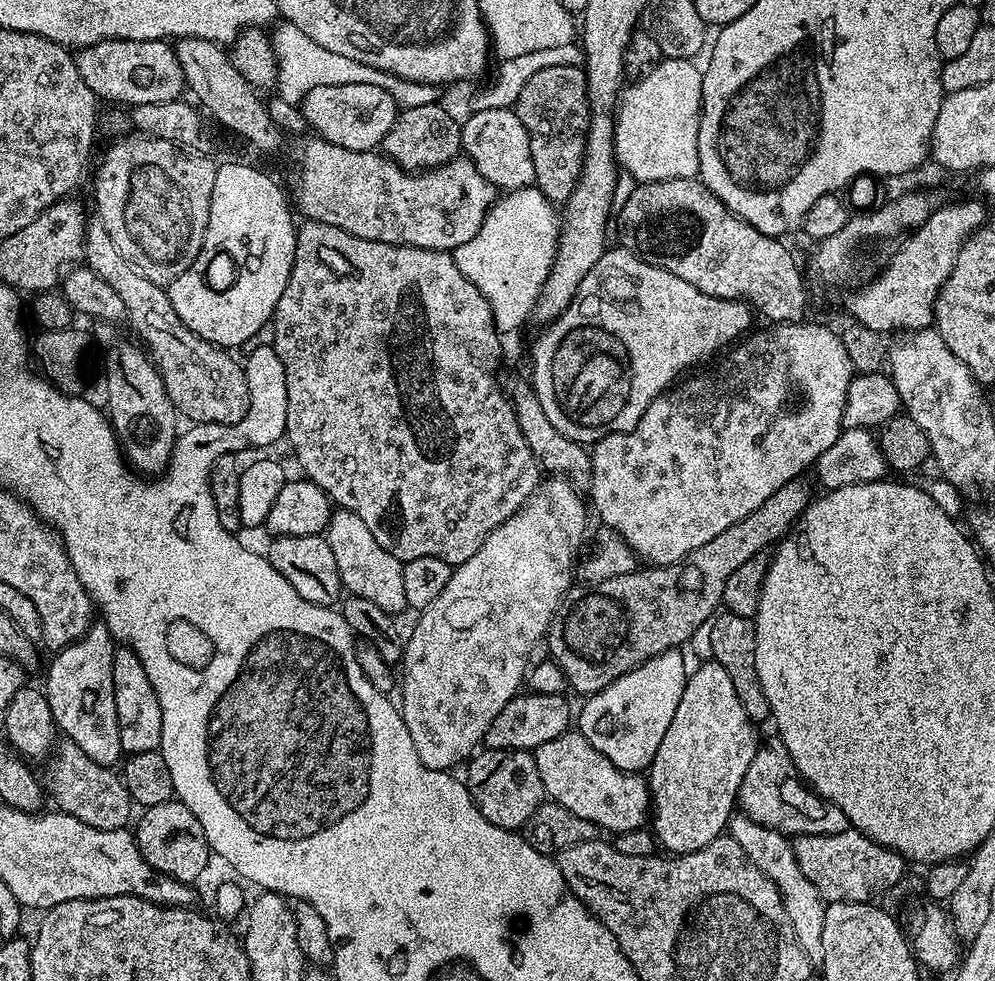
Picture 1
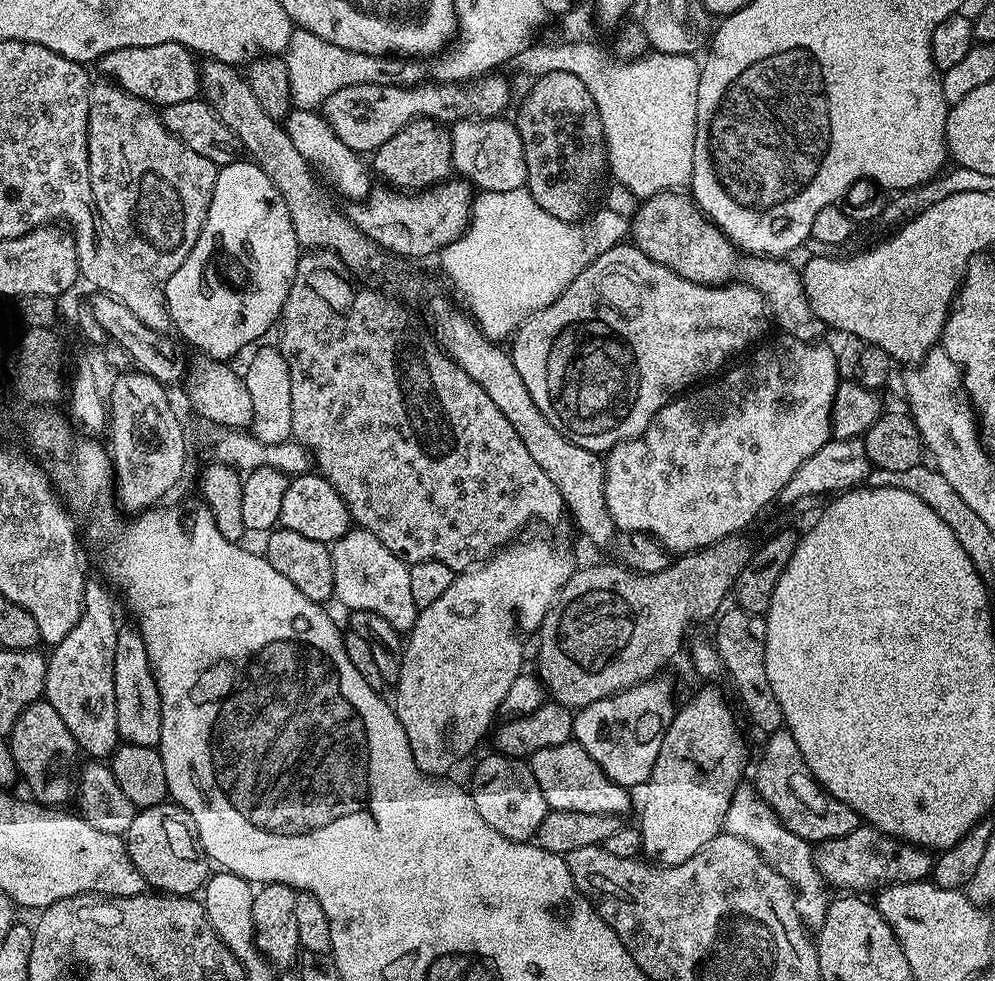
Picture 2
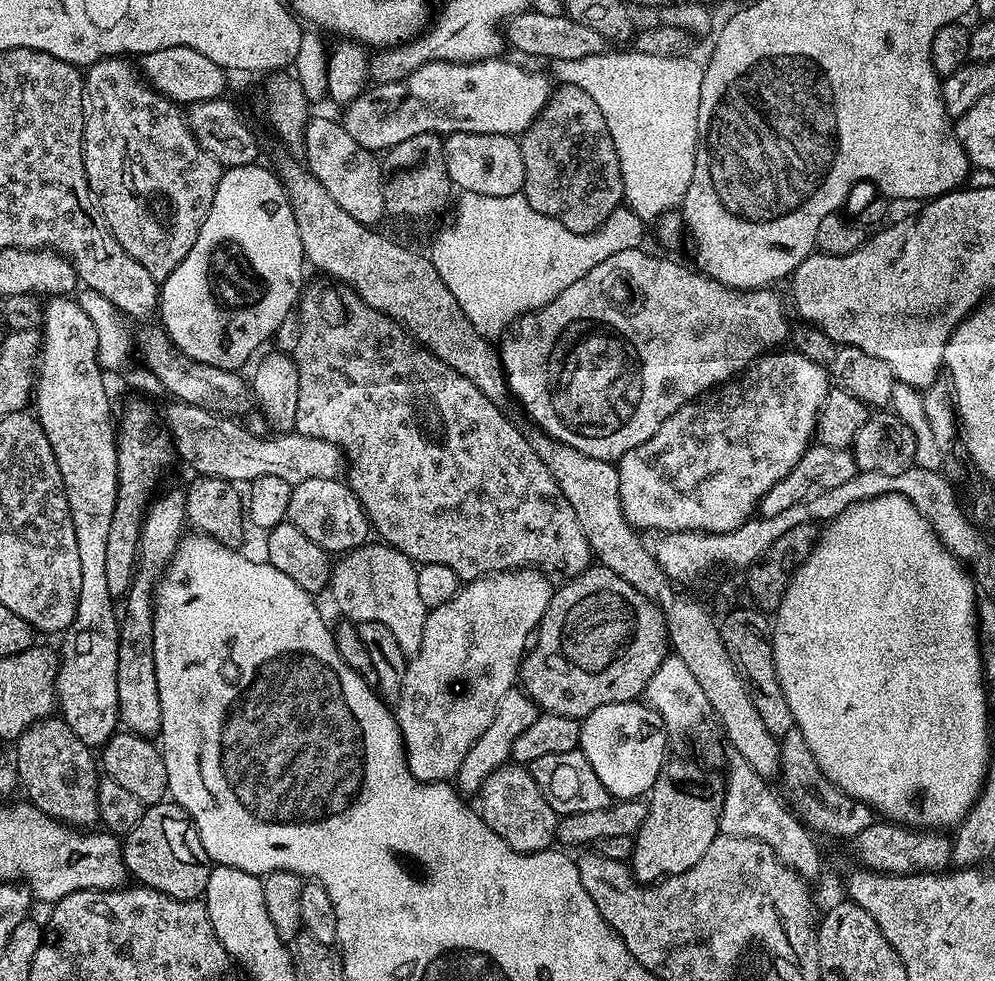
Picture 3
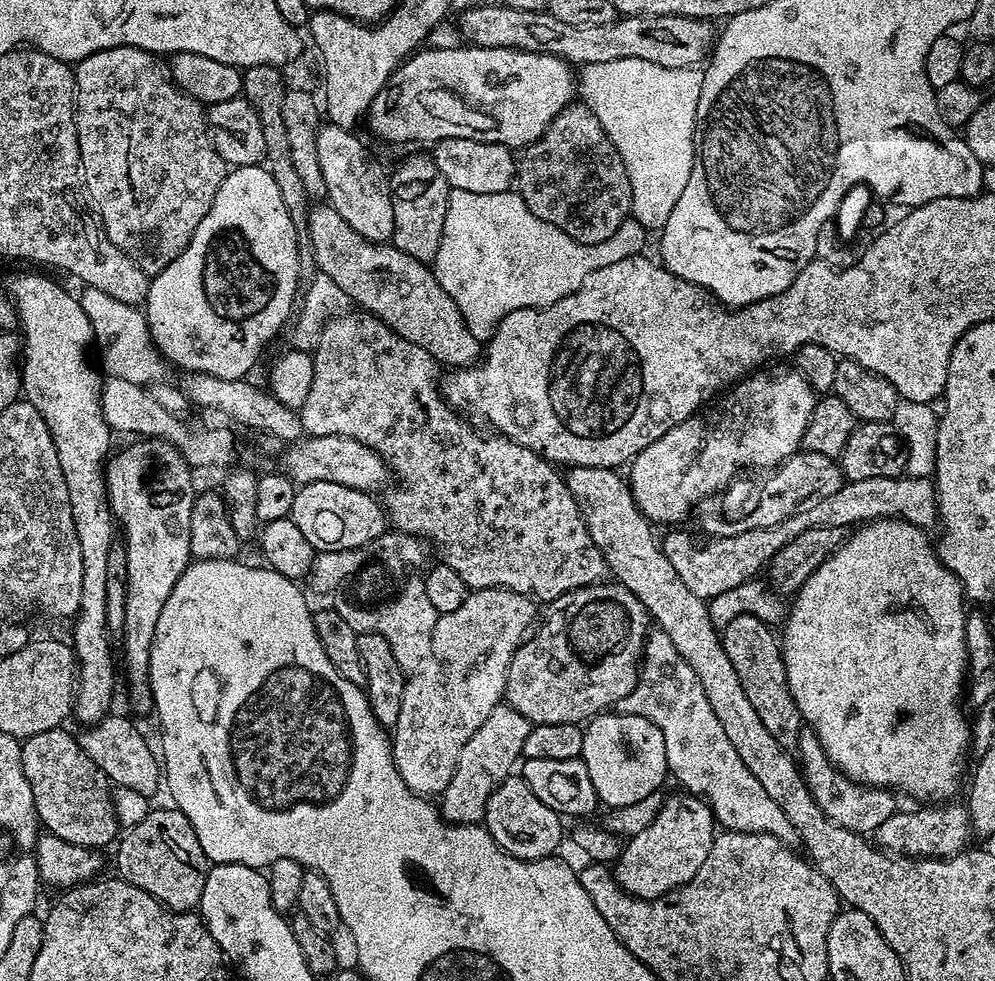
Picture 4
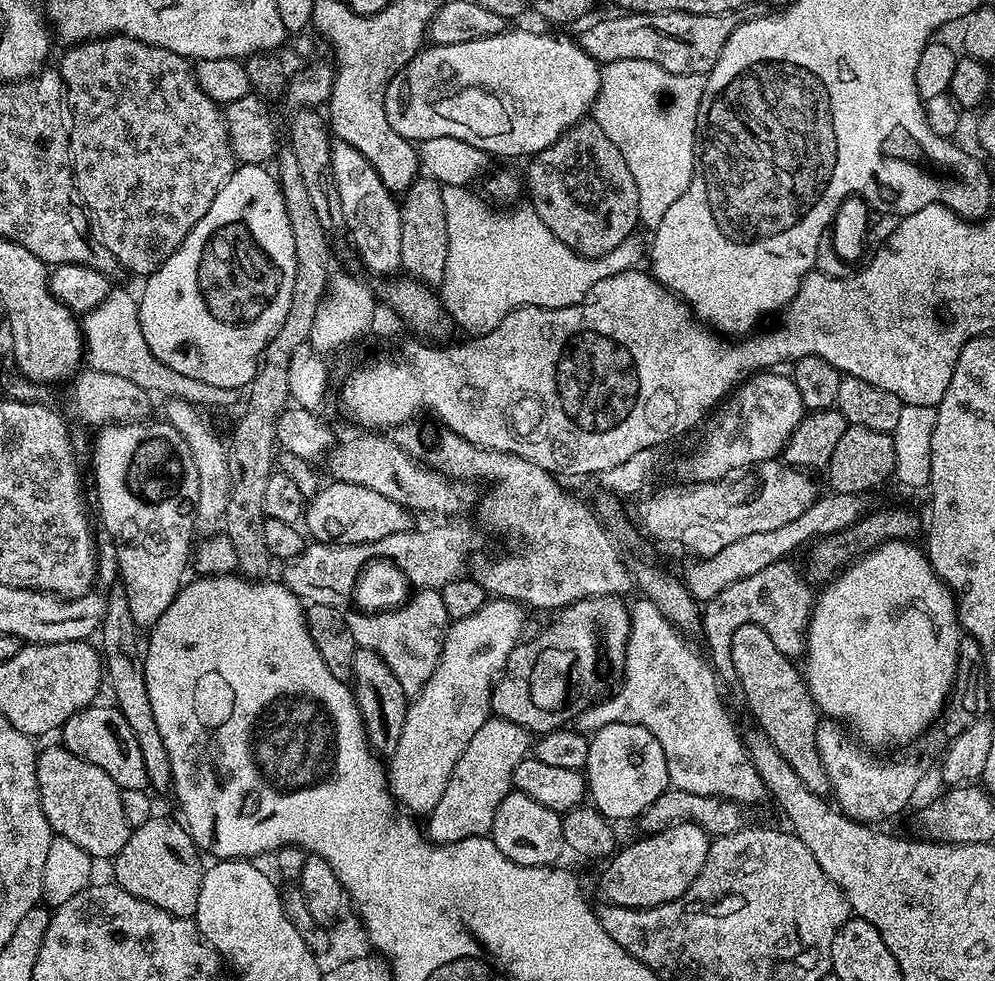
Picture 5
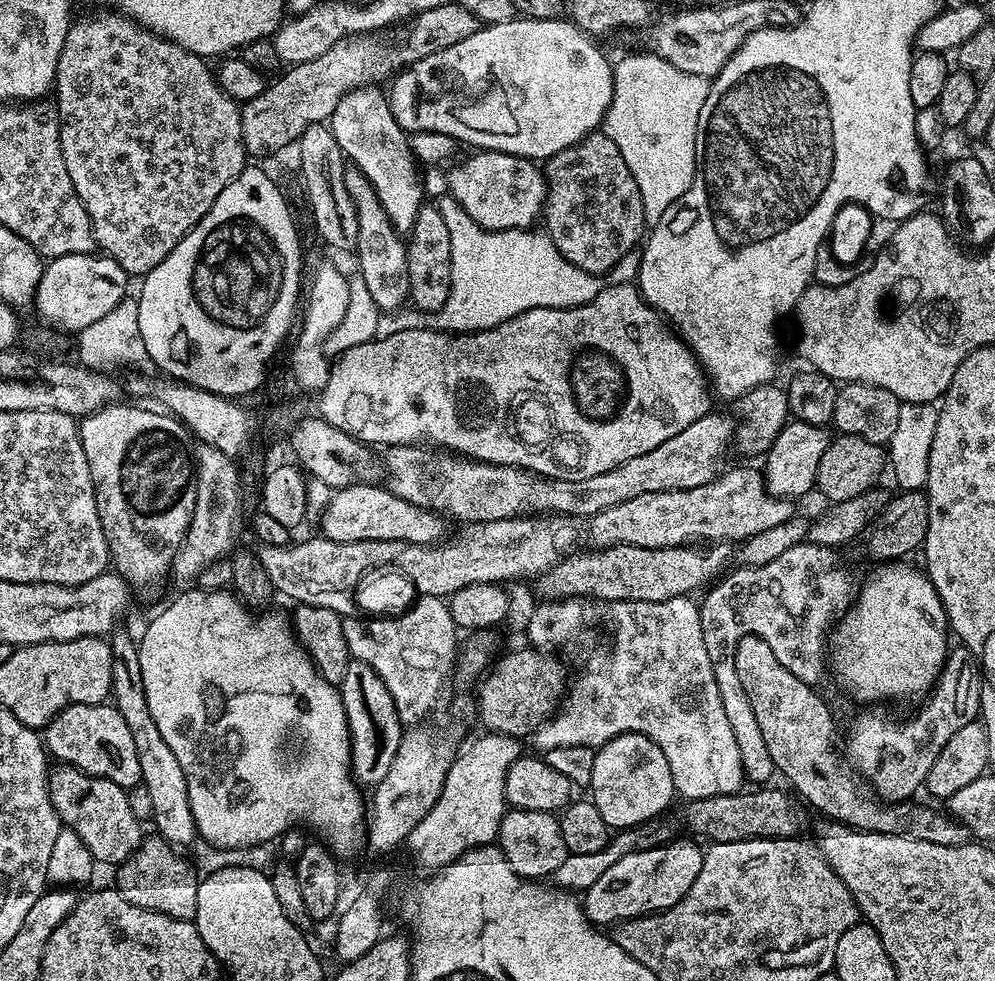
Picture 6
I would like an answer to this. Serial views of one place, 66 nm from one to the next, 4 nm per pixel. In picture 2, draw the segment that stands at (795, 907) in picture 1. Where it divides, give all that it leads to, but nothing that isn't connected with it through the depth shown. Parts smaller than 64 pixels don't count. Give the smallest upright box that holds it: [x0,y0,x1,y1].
[723,783,830,930]

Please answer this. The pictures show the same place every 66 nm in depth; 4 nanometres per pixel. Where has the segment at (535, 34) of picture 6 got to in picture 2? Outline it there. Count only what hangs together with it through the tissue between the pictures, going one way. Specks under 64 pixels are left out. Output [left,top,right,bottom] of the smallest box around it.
[322,74,512,154]

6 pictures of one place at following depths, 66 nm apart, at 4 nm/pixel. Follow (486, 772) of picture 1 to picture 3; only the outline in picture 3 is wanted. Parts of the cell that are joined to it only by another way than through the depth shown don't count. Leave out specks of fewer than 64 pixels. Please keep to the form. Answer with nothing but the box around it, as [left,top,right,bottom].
[478,762,558,854]

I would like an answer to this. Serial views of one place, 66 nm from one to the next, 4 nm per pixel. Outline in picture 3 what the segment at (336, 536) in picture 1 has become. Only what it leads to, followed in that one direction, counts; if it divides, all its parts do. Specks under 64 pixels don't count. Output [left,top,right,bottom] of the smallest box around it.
[330,542,430,658]

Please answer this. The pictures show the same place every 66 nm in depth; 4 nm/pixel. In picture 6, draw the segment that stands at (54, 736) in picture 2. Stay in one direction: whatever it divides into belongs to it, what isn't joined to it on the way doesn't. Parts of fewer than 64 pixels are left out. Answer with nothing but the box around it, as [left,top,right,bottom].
[48,762,146,866]

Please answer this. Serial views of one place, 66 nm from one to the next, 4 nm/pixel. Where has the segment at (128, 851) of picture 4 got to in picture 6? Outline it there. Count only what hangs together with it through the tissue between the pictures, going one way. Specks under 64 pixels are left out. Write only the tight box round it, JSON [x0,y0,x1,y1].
[115,834,200,921]

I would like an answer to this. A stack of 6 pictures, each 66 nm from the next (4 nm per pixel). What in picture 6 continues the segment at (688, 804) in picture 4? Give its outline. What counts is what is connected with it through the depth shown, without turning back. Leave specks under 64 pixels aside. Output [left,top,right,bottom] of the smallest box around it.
[583,838,704,926]

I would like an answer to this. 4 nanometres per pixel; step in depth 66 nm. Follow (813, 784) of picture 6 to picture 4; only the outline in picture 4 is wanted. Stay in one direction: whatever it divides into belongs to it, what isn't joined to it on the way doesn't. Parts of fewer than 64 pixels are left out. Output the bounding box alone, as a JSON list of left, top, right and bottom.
[722,614,802,750]

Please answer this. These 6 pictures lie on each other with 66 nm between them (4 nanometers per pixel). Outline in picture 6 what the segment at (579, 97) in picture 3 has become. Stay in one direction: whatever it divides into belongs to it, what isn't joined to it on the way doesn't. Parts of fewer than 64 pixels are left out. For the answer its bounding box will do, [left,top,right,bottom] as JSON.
[542,130,646,274]

